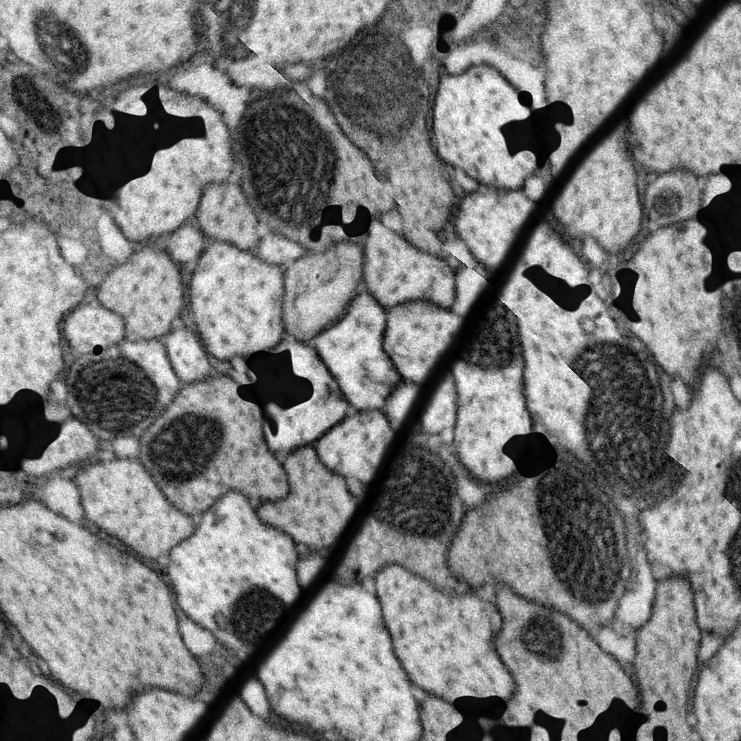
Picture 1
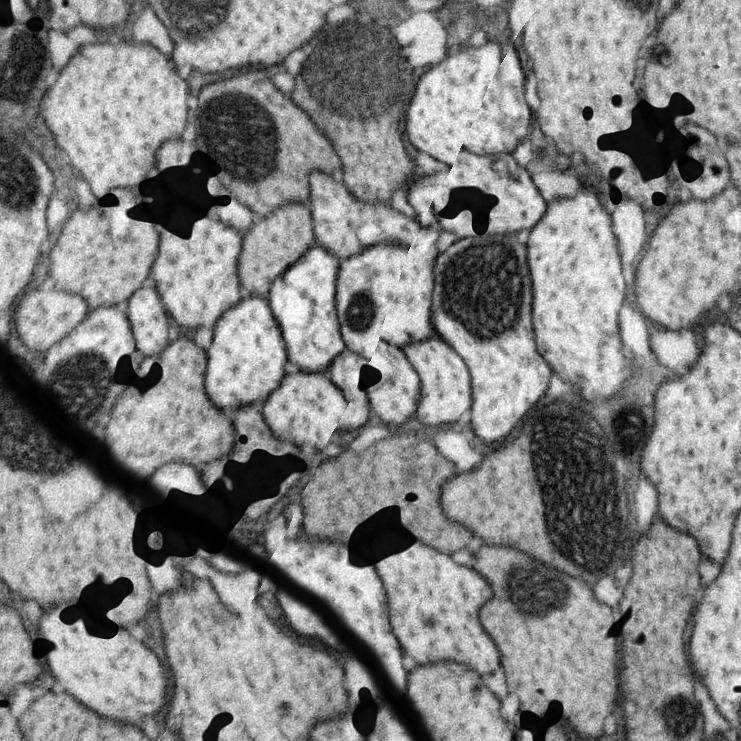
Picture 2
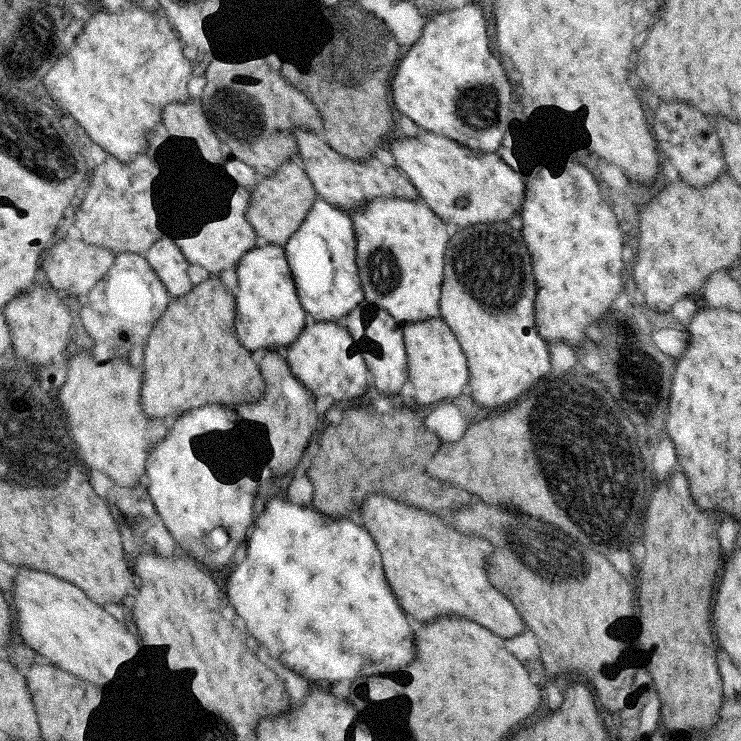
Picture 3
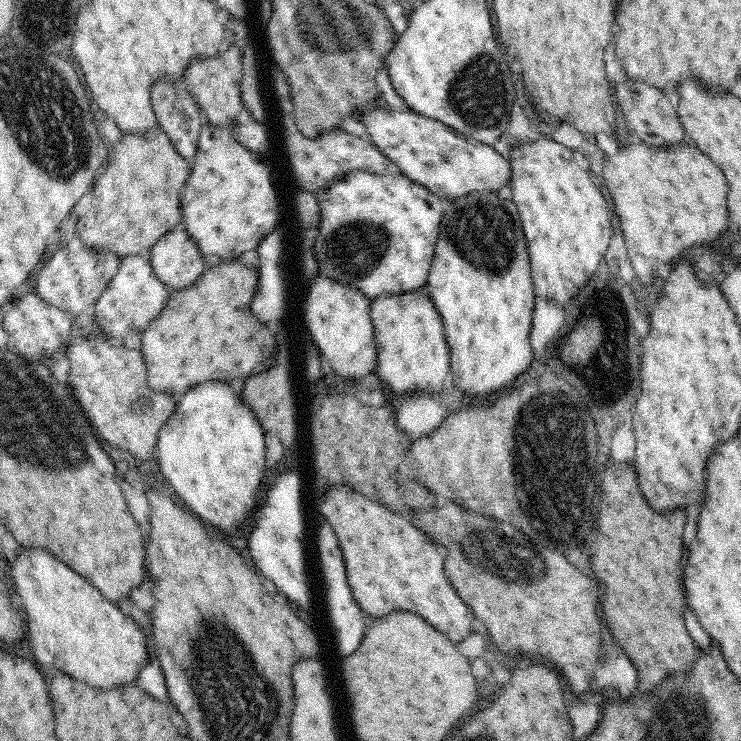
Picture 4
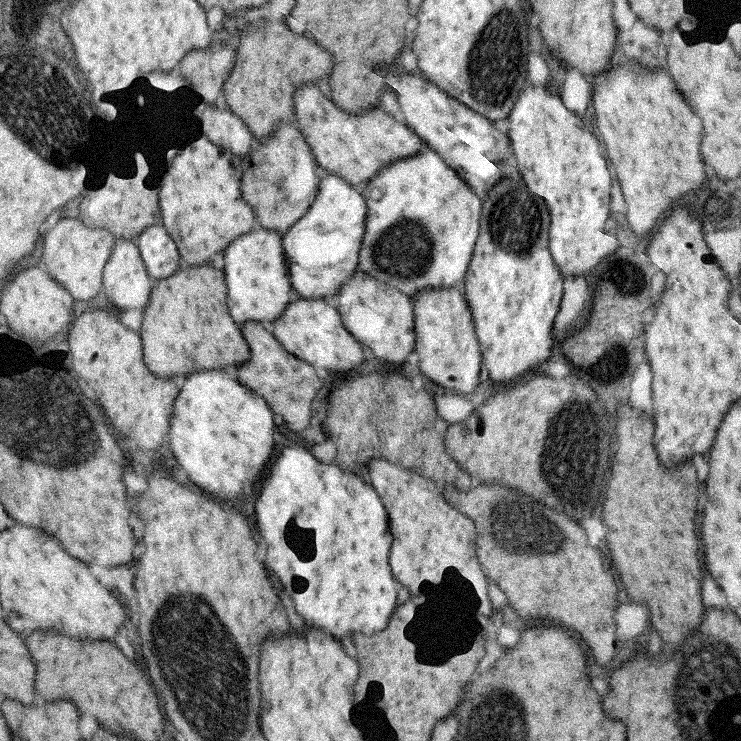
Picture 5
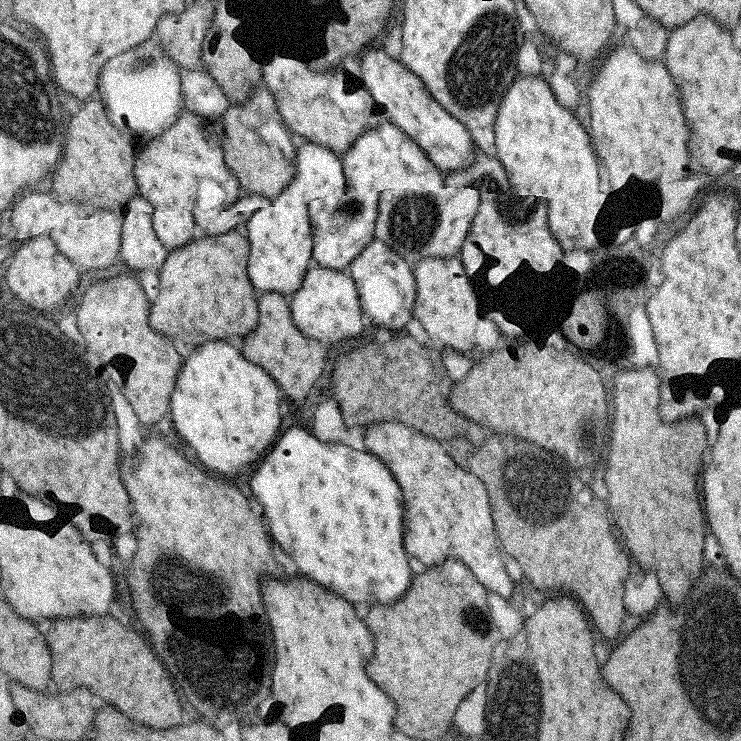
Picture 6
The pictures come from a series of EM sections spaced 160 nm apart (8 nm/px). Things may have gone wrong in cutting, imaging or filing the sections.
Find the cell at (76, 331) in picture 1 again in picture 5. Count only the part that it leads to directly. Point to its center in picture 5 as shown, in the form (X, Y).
(77, 257)

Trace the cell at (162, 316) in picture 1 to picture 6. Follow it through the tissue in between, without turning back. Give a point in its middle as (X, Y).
(100, 166)

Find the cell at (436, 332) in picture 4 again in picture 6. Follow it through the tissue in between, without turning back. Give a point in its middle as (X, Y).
(445, 304)

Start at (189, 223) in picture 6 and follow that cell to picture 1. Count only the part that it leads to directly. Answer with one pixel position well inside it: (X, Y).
(188, 356)

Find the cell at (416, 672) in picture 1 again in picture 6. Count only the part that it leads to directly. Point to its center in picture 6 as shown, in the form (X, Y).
(446, 513)

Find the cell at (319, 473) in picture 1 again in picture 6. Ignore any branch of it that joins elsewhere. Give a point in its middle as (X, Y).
(298, 362)

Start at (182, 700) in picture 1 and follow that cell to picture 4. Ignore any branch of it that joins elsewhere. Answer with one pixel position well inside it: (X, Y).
(71, 624)

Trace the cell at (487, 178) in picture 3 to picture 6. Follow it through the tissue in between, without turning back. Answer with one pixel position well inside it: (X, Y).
(401, 98)

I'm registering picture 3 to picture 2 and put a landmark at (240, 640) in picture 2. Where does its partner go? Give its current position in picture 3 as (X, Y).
(207, 673)

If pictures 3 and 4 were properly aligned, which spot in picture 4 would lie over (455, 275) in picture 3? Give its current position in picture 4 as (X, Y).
(439, 264)

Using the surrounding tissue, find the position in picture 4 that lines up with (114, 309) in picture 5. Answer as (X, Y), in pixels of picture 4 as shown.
(115, 309)

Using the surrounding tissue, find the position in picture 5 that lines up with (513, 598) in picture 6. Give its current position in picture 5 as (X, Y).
(494, 601)

